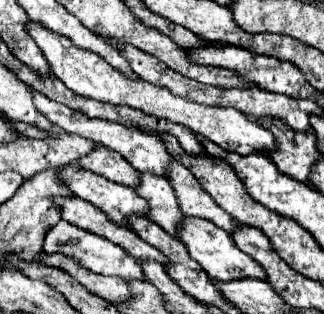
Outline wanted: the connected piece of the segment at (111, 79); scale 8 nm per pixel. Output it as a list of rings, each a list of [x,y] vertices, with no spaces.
[[[37,22],[29,24],[29,32],[31,32],[33,40],[37,42],[37,46],[41,48],[43,56],[47,58],[53,74],[69,90],[77,92],[79,96],[93,98],[93,100],[99,100],[99,102],[109,102],[109,104],[115,104],[115,106],[131,106],[131,108],[141,110],[149,116],[163,118],[163,120],[169,120],[169,122],[175,122],[175,124],[183,124],[183,126],[191,128],[193,132],[209,138],[211,142],[215,142],[223,150],[237,152],[237,154],[243,154],[243,156],[251,154],[251,152],[267,152],[267,150],[271,152],[271,150],[277,148],[275,136],[265,126],[261,126],[257,120],[249,118],[247,114],[243,114],[235,108],[203,106],[203,104],[173,96],[167,88],[149,84],[145,80],[131,80],[131,78],[123,76],[119,70],[115,70],[111,64],[107,64],[101,56],[73,46],[71,40],[45,30]]]

